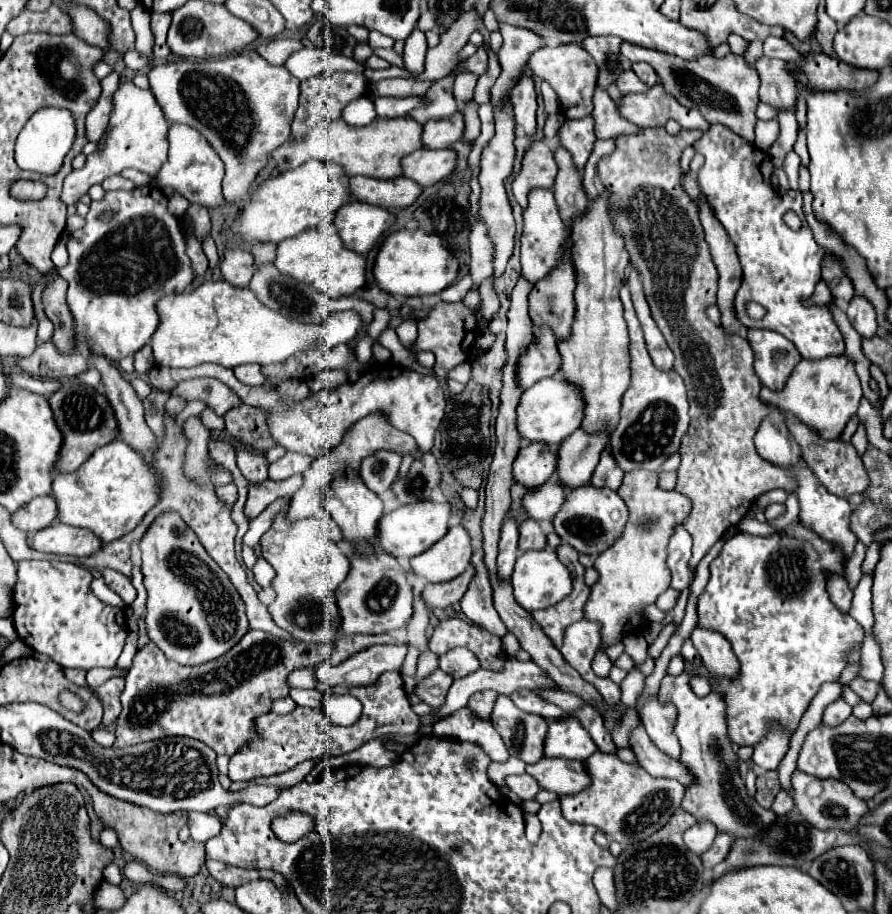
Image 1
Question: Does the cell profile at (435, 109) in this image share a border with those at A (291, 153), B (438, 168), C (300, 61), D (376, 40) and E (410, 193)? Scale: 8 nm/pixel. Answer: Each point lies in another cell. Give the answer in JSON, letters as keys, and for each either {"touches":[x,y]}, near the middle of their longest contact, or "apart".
{"A":{"touches":[415,119]},"B":"apart","C":"apart","D":"apart","E":"apart"}

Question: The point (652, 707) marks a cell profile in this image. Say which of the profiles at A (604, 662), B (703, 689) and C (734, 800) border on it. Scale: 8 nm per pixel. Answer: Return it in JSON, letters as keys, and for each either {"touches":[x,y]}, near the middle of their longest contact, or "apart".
{"A":"apart","B":"apart","C":{"touches":[674,722]}}

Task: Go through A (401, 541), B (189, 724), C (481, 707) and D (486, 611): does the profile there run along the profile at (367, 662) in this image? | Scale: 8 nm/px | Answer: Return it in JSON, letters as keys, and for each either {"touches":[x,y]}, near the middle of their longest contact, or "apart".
{"A":"apart","B":{"touches":[353,654]},"C":"apart","D":"apart"}

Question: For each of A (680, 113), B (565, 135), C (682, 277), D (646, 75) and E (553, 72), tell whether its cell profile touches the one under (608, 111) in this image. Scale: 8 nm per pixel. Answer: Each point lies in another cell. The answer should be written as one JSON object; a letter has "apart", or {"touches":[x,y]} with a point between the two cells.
{"A":{"touches":[625,118]},"B":{"touches":[593,127]},"C":{"touches":[627,133]},"D":"apart","E":{"touches":[592,99]}}

